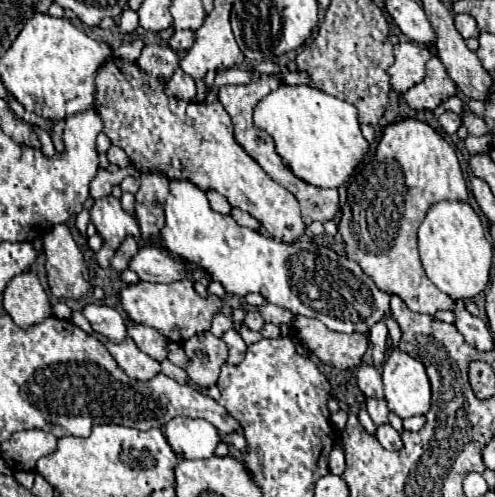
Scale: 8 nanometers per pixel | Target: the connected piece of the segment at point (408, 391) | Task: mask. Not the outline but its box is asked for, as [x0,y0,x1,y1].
[383,347,431,419]

